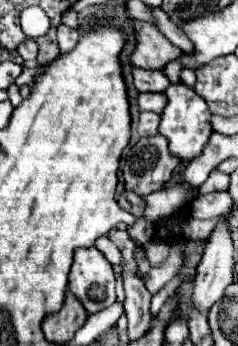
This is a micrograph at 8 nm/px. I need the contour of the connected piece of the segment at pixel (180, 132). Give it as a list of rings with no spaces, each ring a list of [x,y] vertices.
[[[176,83],[176,85],[170,85],[166,91],[164,91],[164,97],[166,97],[166,107],[160,115],[160,125],[158,125],[158,133],[166,137],[168,141],[168,149],[170,153],[180,161],[192,161],[196,159],[202,149],[206,147],[210,135],[212,135],[212,123],[210,123],[210,111],[206,107],[206,101],[196,95],[194,89],[186,87],[184,83]]]

